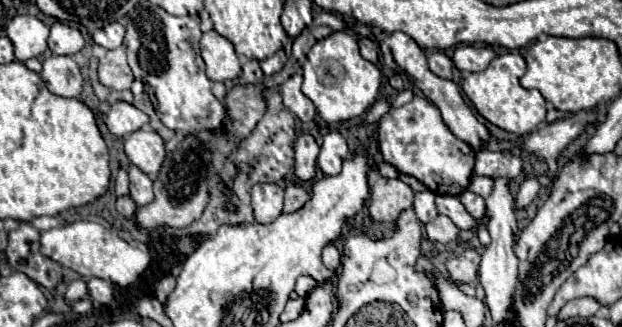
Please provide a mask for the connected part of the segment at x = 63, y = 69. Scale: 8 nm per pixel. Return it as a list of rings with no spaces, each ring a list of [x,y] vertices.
[[[50,55],[48,59],[44,59],[44,69],[40,77],[54,95],[80,97],[82,93],[84,77],[70,55]]]

